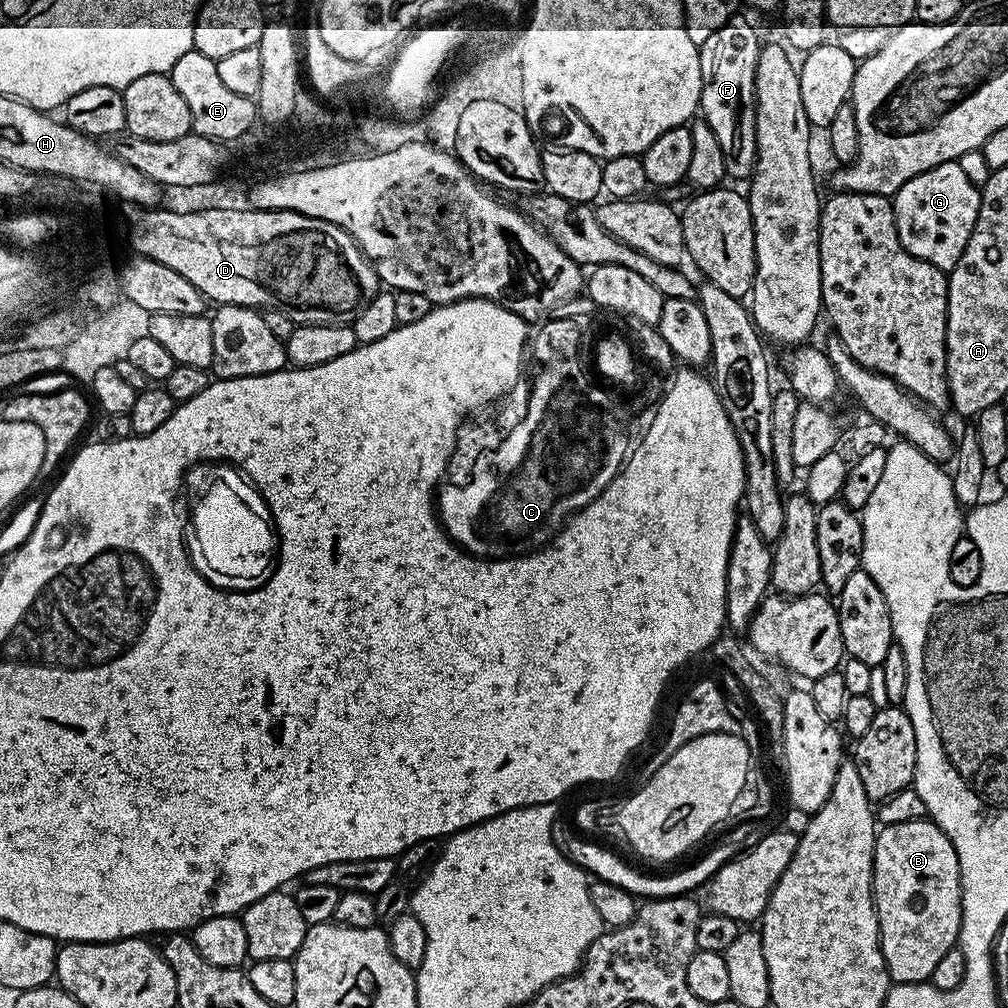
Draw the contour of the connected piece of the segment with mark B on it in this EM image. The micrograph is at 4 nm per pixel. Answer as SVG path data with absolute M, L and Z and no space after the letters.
M928 818L883 825L876 834L872 897L880 923L880 949L888 967L889 977L897 984L918 984L927 981L934 966L938 966L938 961L946 955L946 950L957 947L960 938L960 863L950 838L946 838L946 834Z

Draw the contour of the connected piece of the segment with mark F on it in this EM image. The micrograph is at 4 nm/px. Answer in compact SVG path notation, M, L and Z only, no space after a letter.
M744 14L731 16L726 26L721 26L706 42L699 44L700 65L702 66L702 94L699 111L702 119L714 130L718 146L722 146L722 158L726 158L726 170L731 179L747 181L756 167L756 91L754 70L758 66L758 54L762 40L756 37L756 28Z

